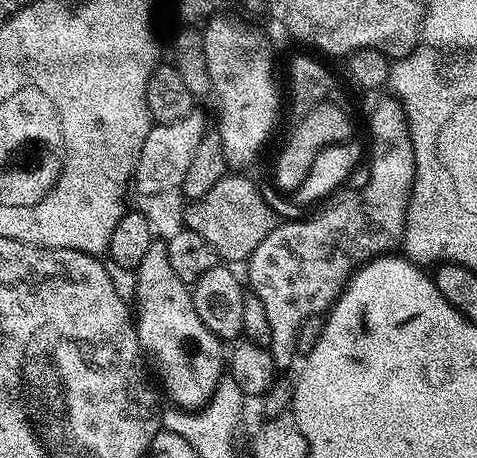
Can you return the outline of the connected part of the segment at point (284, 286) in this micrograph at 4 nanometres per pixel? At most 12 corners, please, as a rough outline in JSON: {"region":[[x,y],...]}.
{"region":[[395,98],[369,116],[369,177],[249,255],[278,370],[349,277],[405,233],[415,156]]}

